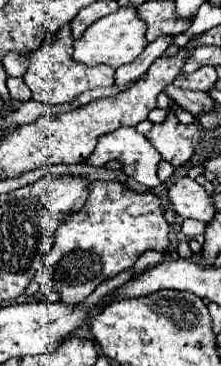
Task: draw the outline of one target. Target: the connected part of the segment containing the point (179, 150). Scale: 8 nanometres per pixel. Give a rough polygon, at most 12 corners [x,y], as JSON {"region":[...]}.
{"region":[[170,110],[146,138],[178,168],[192,158],[200,128]]}

